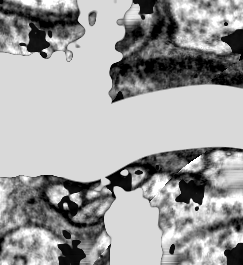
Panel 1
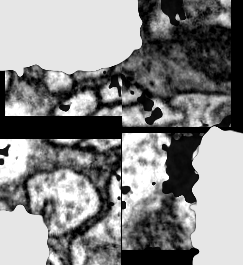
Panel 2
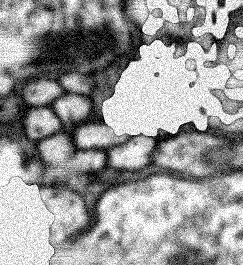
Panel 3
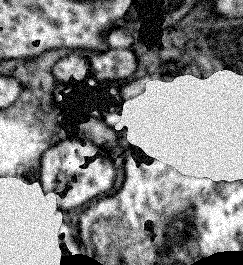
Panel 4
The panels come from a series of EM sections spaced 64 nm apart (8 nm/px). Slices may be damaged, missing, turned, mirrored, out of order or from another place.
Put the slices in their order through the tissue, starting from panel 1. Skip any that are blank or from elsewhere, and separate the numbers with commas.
1, 4, 2, 3

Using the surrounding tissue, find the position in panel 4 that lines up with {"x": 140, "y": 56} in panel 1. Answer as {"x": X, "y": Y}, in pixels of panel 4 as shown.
{"x": 196, "y": 20}

